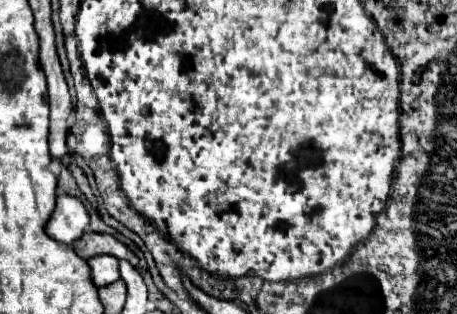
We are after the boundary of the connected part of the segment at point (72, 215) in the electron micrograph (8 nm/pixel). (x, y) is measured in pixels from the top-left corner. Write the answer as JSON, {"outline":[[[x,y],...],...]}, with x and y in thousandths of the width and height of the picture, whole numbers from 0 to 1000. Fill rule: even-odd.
{"outline":[[[131,618],[123,631],[118,675],[101,707],[96,732],[114,764],[127,764],[136,777],[158,777],[184,745],[193,707],[197,694],[184,650],[162,624]]]}

